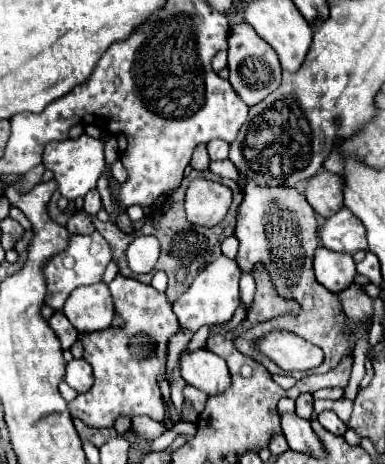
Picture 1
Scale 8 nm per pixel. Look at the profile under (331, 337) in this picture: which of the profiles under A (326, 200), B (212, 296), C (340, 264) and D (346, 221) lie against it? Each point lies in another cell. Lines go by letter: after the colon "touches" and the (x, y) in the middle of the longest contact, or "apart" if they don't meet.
A: touches (310, 205)
B: touches (238, 264)
C: touches (315, 275)
D: touches (318, 233)

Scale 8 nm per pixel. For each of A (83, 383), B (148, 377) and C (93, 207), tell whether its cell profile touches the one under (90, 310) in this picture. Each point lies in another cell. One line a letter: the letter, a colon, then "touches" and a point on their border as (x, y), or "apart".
A: apart
B: touches (111, 298)
C: apart

